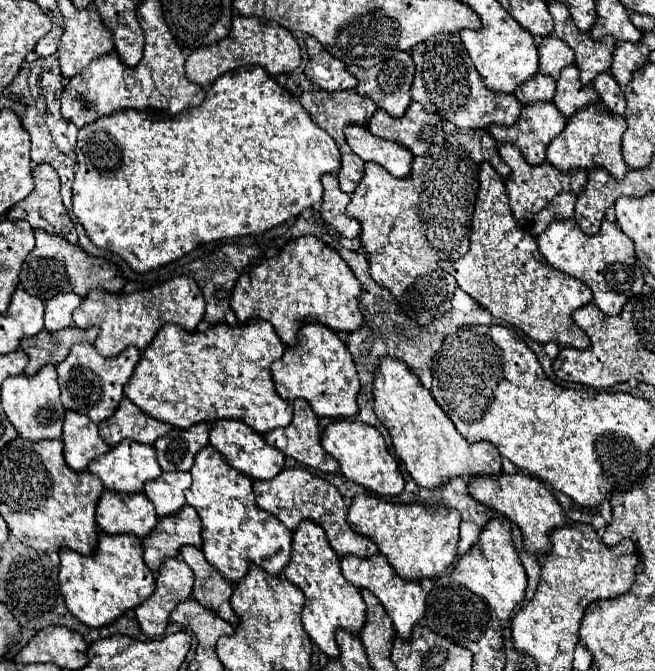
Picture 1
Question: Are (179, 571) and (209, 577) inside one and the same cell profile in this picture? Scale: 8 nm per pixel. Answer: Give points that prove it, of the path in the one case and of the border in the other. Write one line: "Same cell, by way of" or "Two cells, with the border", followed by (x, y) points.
Two cells, with the border (181, 558), (191, 567), (196, 577), (193, 598)

